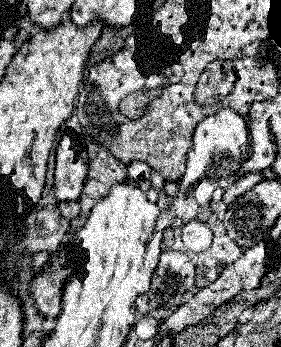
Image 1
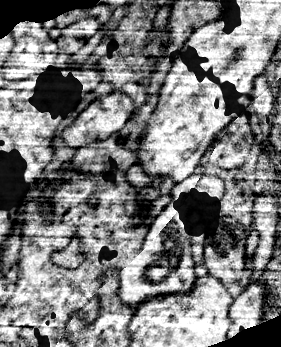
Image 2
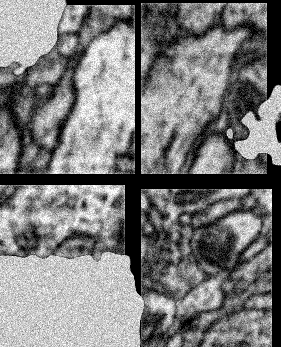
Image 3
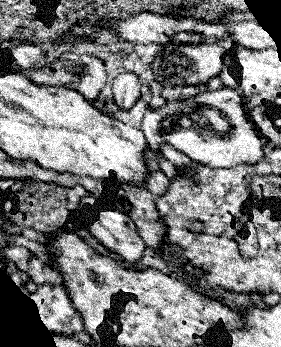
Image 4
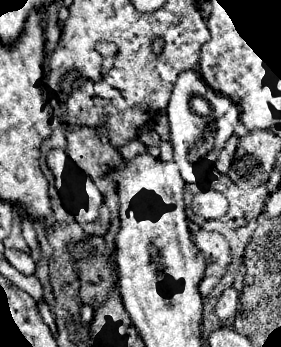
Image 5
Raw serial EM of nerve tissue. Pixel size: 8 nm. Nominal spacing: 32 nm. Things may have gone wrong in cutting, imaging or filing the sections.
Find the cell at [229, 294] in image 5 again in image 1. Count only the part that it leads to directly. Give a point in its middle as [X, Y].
[147, 327]

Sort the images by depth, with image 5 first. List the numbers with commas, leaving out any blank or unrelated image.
5, 2, 4, 1, 3

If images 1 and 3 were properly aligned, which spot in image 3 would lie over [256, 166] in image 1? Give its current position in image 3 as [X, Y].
[231, 193]

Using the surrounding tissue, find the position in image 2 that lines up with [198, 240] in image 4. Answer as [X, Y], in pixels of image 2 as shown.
[79, 202]

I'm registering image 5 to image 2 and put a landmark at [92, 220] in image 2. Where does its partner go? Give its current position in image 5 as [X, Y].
[112, 94]

